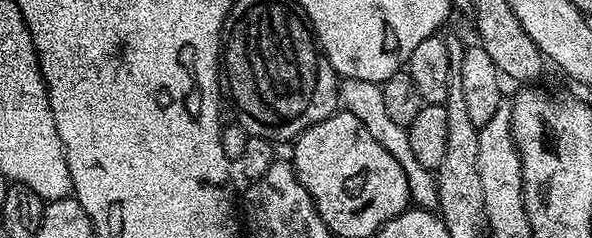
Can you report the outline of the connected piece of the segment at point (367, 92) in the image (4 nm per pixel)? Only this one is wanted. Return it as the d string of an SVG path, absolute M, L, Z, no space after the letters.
M344 78L338 83L338 101L341 109L352 112L364 128L372 135L372 140L380 144L387 152L392 152L396 156L396 164L404 168L404 176L408 176L408 188L410 189L410 201L418 208L434 208L438 205L438 179L435 171L424 168L420 160L416 160L416 152L406 135L407 127L395 124L388 117L388 107L384 105L384 92L377 82L368 80L356 80L355 78Z

